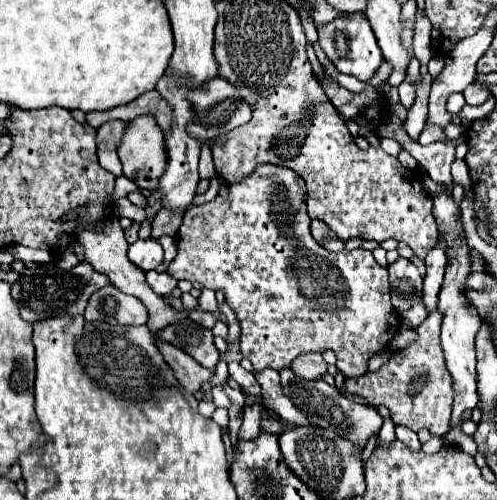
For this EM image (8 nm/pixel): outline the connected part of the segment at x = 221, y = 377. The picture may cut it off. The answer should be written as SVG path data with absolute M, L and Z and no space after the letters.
M221 359L219 361L219 365L215 367L215 373L213 373L213 377L205 383L207 387L213 387L213 385L221 385L221 383L225 383L229 379L229 373L227 373L227 363Z

